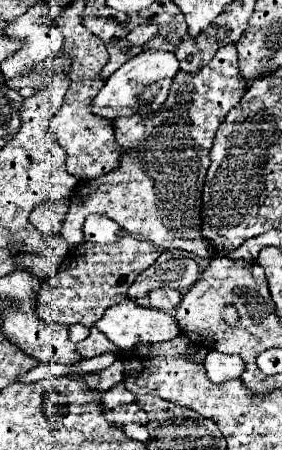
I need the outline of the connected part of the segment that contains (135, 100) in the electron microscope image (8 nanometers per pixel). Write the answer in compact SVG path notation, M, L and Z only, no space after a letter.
M145 50L131 60L127 60L117 72L113 72L105 86L99 90L99 94L91 102L91 112L101 118L119 118L119 116L131 116L135 112L153 112L159 110L161 104L167 98L171 80L175 72L179 70L179 62L173 52L163 50Z

